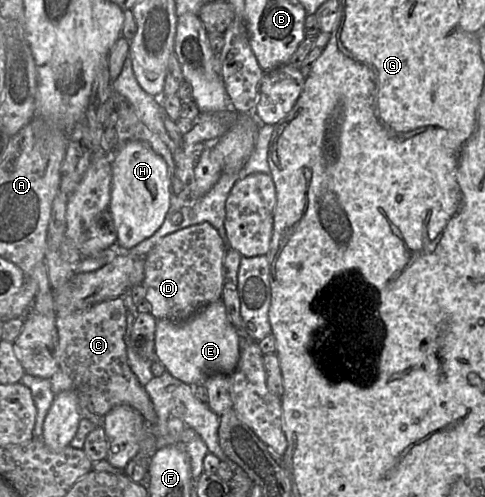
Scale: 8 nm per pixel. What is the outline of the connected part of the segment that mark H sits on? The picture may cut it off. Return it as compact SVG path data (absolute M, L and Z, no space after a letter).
M130 141L111 157L112 186L109 210L117 230L117 244L131 249L152 236L170 208L171 178L165 160L149 144Z

